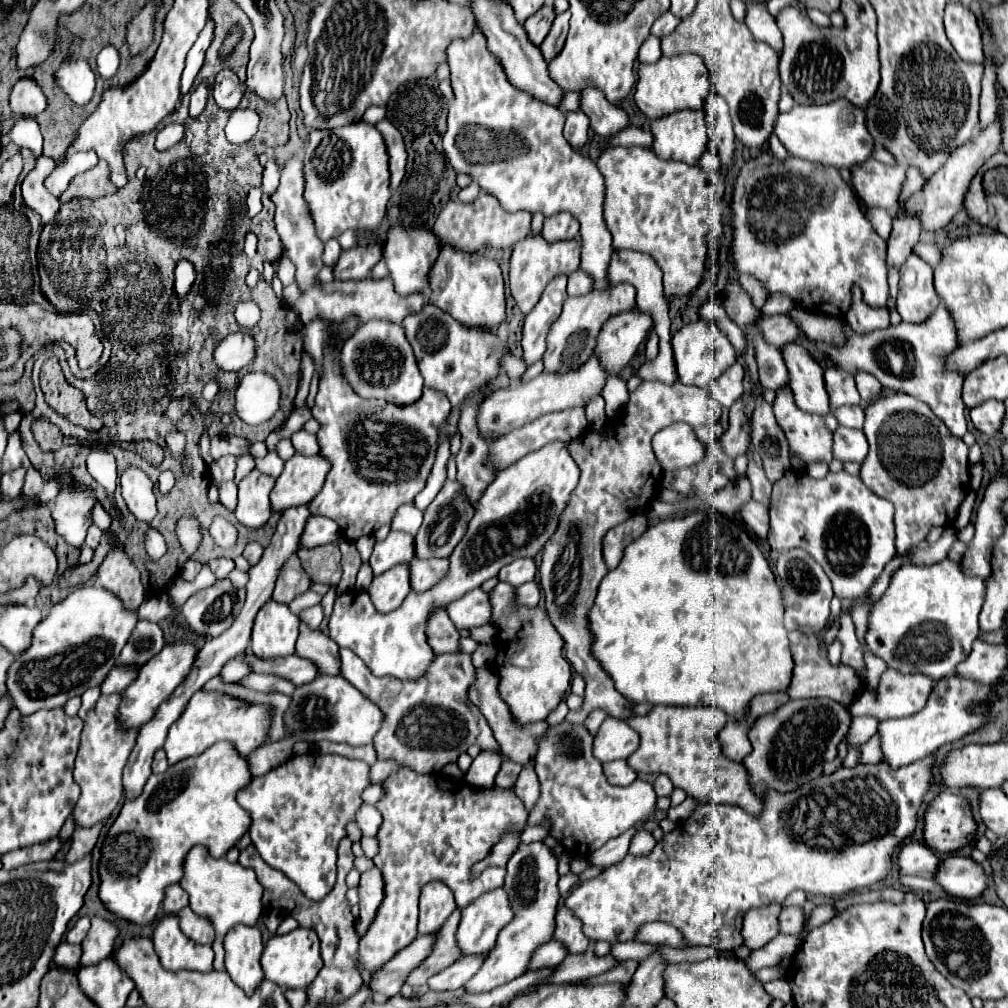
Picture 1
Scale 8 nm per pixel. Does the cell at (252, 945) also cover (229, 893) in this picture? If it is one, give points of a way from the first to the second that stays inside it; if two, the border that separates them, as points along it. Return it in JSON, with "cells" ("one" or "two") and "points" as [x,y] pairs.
{"cells":"two","points":[[223,937],[227,935],[227,933],[231,931],[233,927],[236,927],[238,924],[245,924],[246,926],[258,925]]}

